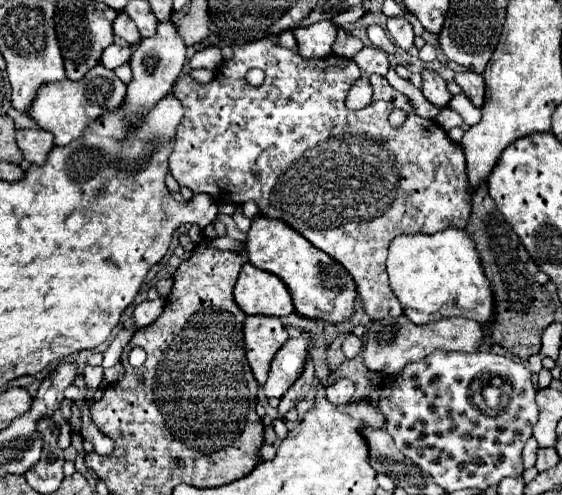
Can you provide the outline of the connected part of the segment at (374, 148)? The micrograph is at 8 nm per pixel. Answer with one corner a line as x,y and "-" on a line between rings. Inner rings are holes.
268,36
268,40
256,40
254,44
234,46
234,58
226,60
220,66
218,74
214,76
214,80
210,84
198,84
188,74
180,76
178,82
174,84
172,94
182,102
184,118
182,118
180,126
176,128
174,150
170,154
170,172
178,180
180,186
188,186
192,192
206,192
216,202
244,204
248,200
254,200
258,204
262,216
284,220
288,226
292,226
296,232
300,232
306,240
310,240
316,248
324,250
338,264
342,264
350,272
350,276
352,276
352,272
356,272
356,276
352,276
352,278
356,282
356,292
358,292
358,298
360,298
366,314
372,320
382,320
382,318
388,318
388,316
400,316
402,314
402,306
400,306
398,298
394,296
394,292
390,290
388,274
386,274
386,256
388,256
388,244
392,242
392,238
396,238
400,234
436,234
436,232
446,230
446,228
464,228
468,224
472,206
470,206
470,198
468,198
468,192
466,192
468,176
466,176
466,162
464,162
462,148
448,138
446,130
440,128
440,124
436,120
420,118
414,112
412,102
404,94
394,90
386,82
384,76
372,76
370,78
370,86
372,86
374,94
372,94
372,102
366,108
348,110
346,108
346,94
348,94
348,90
354,86
354,82
358,78
360,78
360,70
356,68
354,60
340,58
340,56
328,56
328,58
322,58
322,60
304,60
296,52
276,46
276,36
-
250,68
264,70
266,78
264,78
262,86
250,86
246,82
246,72
-
394,108
400,108
400,110
406,112
406,122
400,128
392,128
388,124
388,114

